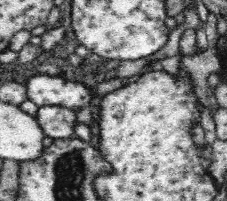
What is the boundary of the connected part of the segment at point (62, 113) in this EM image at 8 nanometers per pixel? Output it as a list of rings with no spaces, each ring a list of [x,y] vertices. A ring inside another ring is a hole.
[[[43,106],[39,107],[35,117],[43,129],[45,137],[52,139],[77,138],[74,133],[77,116],[73,110],[65,106]]]

